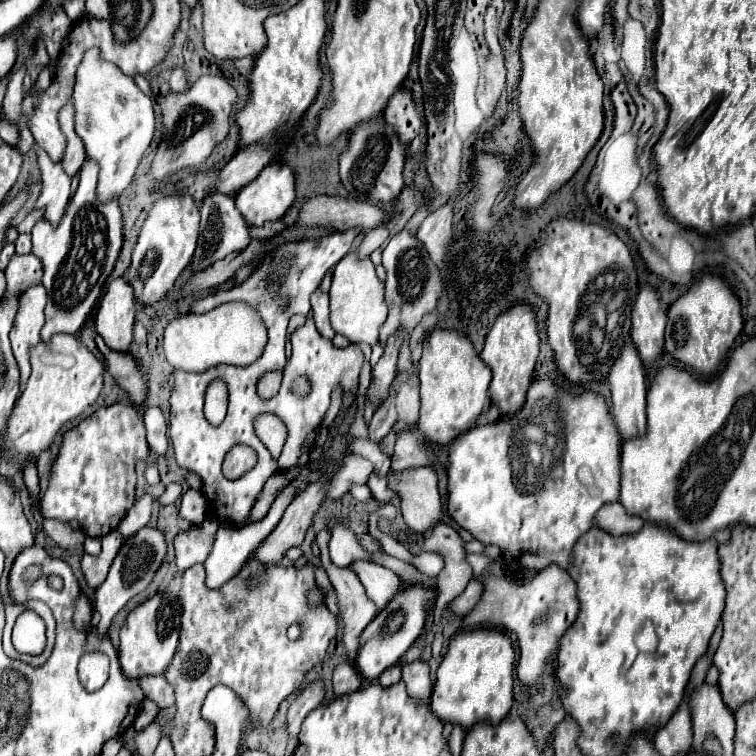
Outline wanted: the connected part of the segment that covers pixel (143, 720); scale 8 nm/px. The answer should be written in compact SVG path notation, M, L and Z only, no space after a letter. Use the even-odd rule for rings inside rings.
M144 699L142 707L140 707L140 713L136 715L136 721L134 721L134 729L144 731L156 719L156 715L158 715L158 705L154 701Z

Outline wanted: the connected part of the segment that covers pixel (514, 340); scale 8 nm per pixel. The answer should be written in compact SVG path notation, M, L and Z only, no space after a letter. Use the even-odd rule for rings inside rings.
M516 303L508 311L500 313L496 317L496 323L492 325L490 333L486 335L484 349L480 357L484 363L492 369L492 381L490 381L490 399L500 407L502 417L512 417L526 399L526 391L534 377L534 365L538 357L538 323L532 305L528 303Z

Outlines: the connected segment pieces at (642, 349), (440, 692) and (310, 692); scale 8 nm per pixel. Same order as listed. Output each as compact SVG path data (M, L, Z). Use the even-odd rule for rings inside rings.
M644 285L632 307L632 341L644 361L652 363L664 349L666 311L660 307L660 299L654 287Z
M490 627L458 633L450 639L448 653L438 667L430 709L438 719L470 729L474 723L500 723L512 707L512 665L516 653L512 641Z
M314 679L310 681L300 693L298 697L292 701L288 713L286 713L286 731L290 739L296 739L300 733L300 723L304 721L304 717L316 709L324 699L324 683Z

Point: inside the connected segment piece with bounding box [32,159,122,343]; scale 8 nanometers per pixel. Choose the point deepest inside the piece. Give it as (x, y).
(78, 255)

